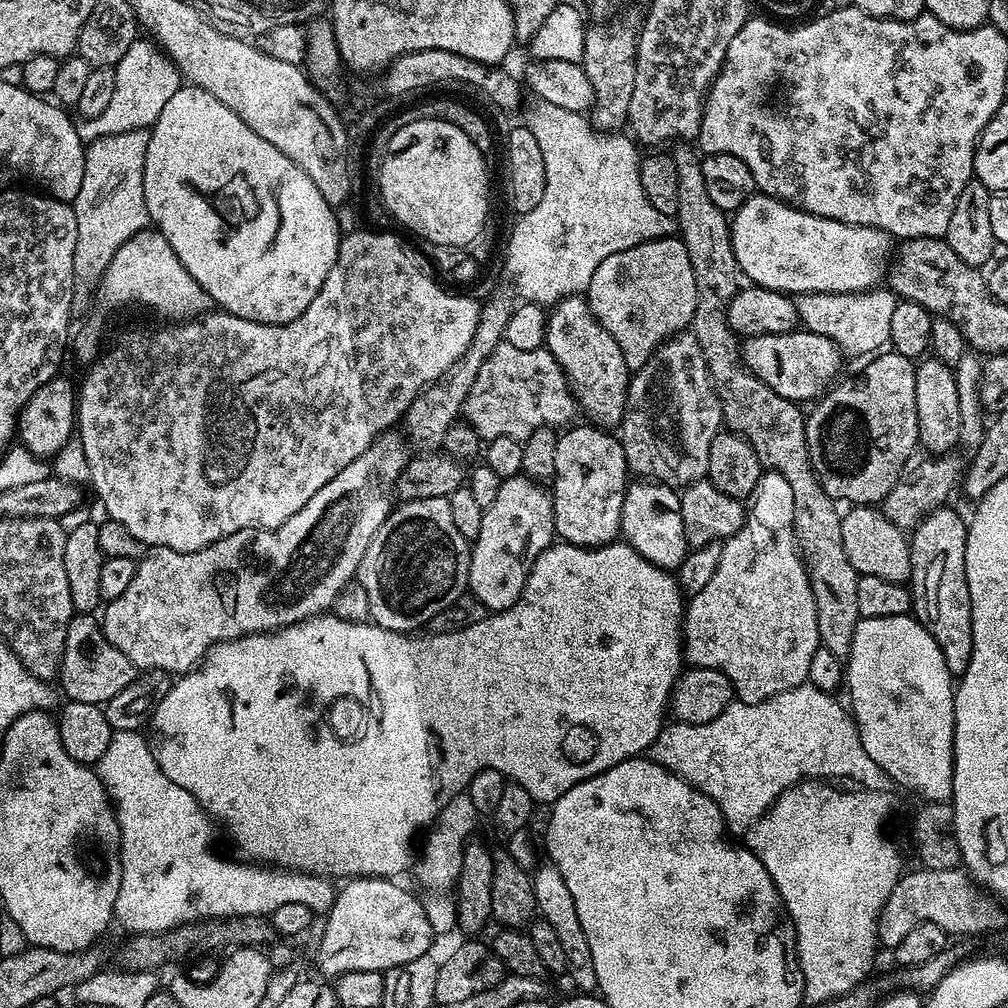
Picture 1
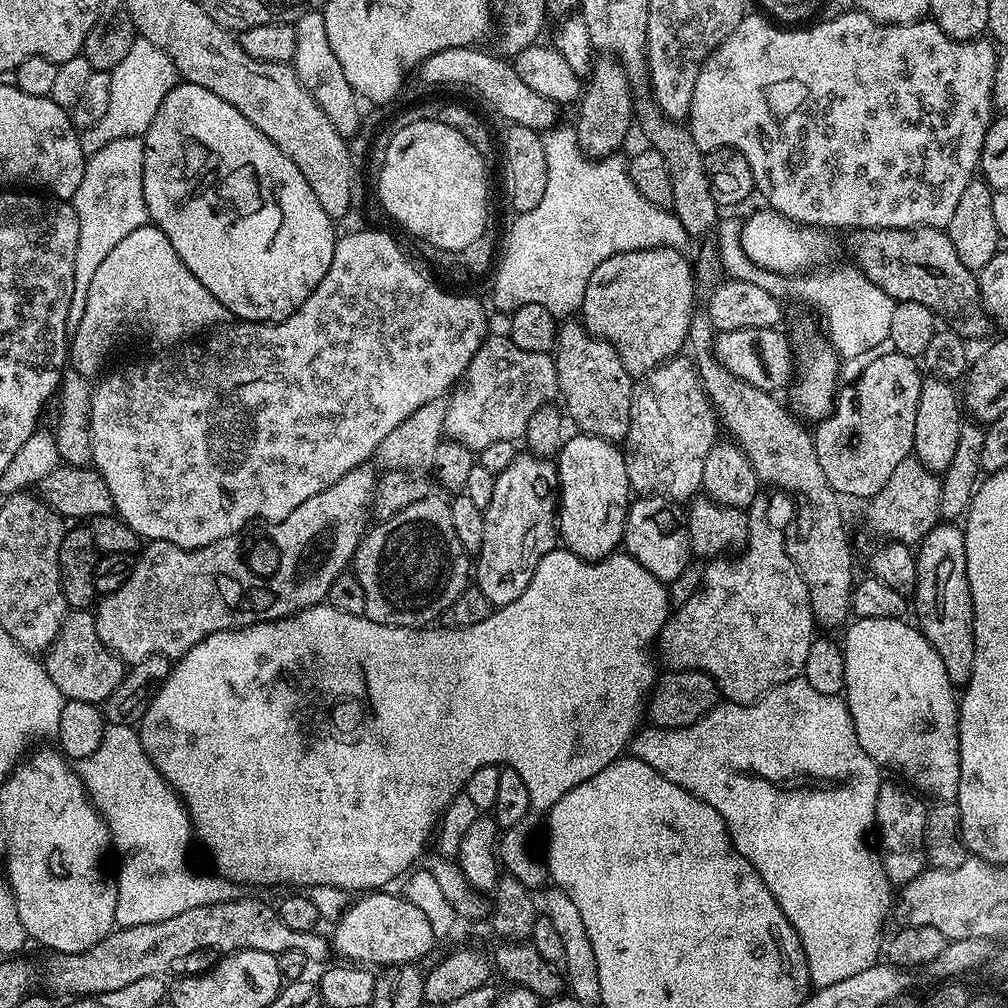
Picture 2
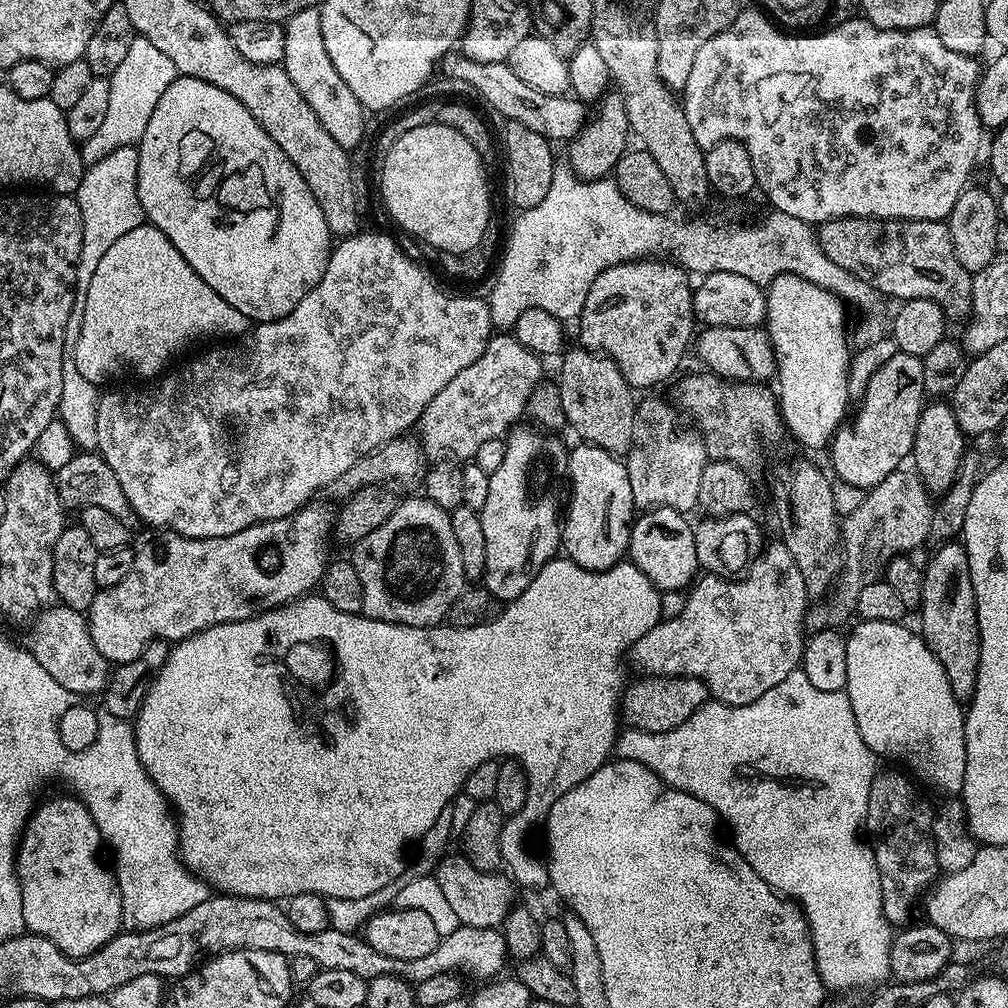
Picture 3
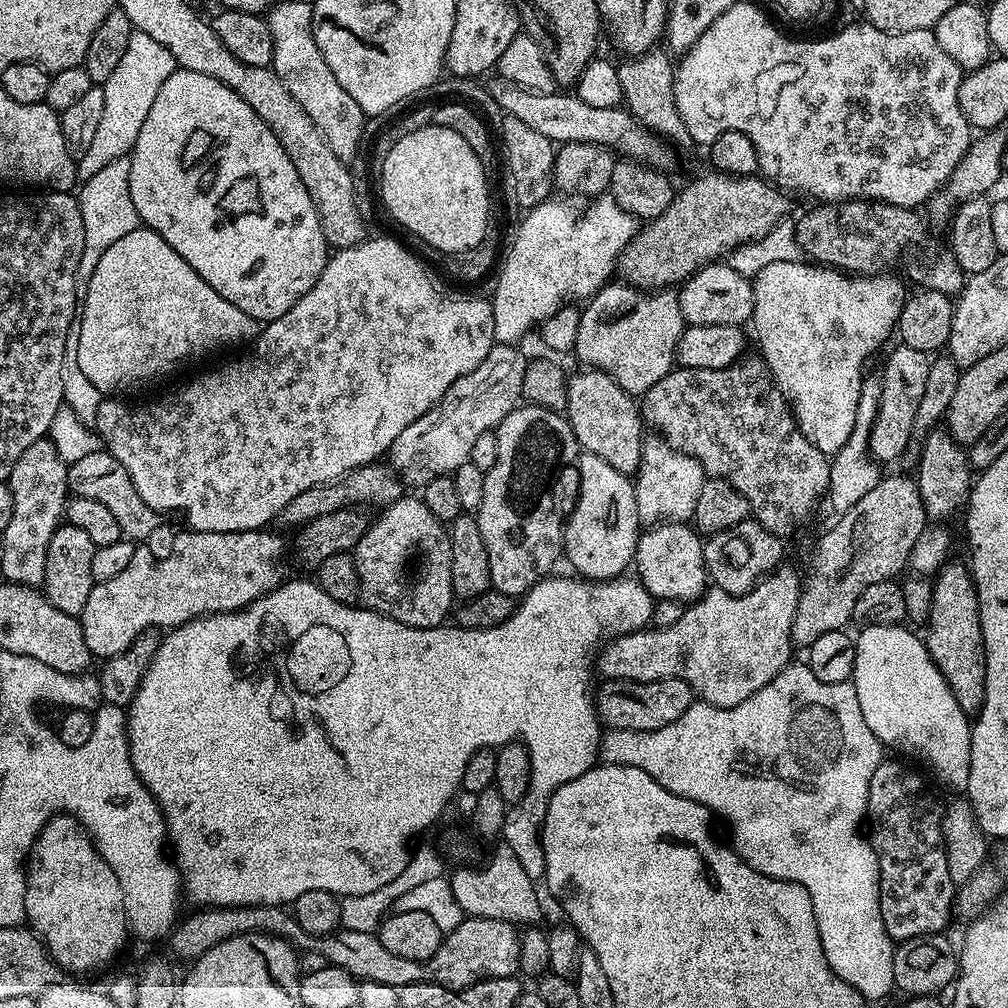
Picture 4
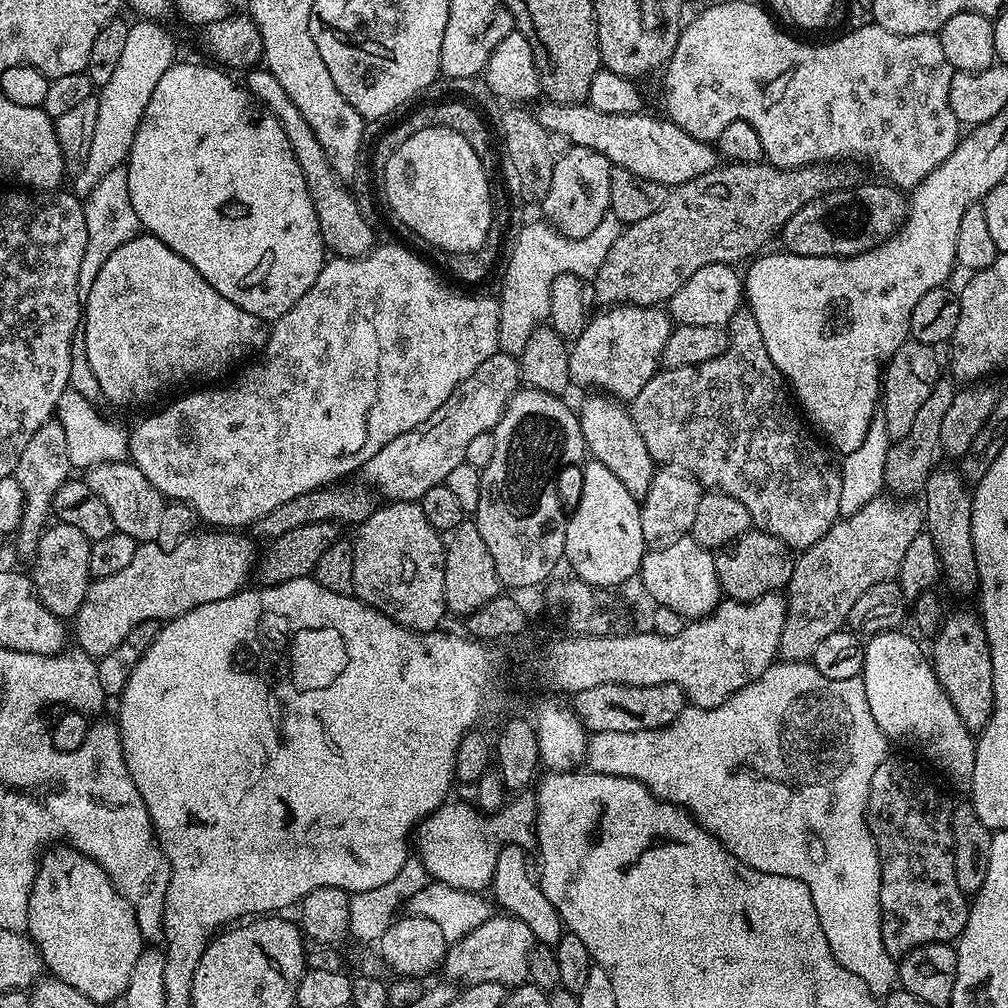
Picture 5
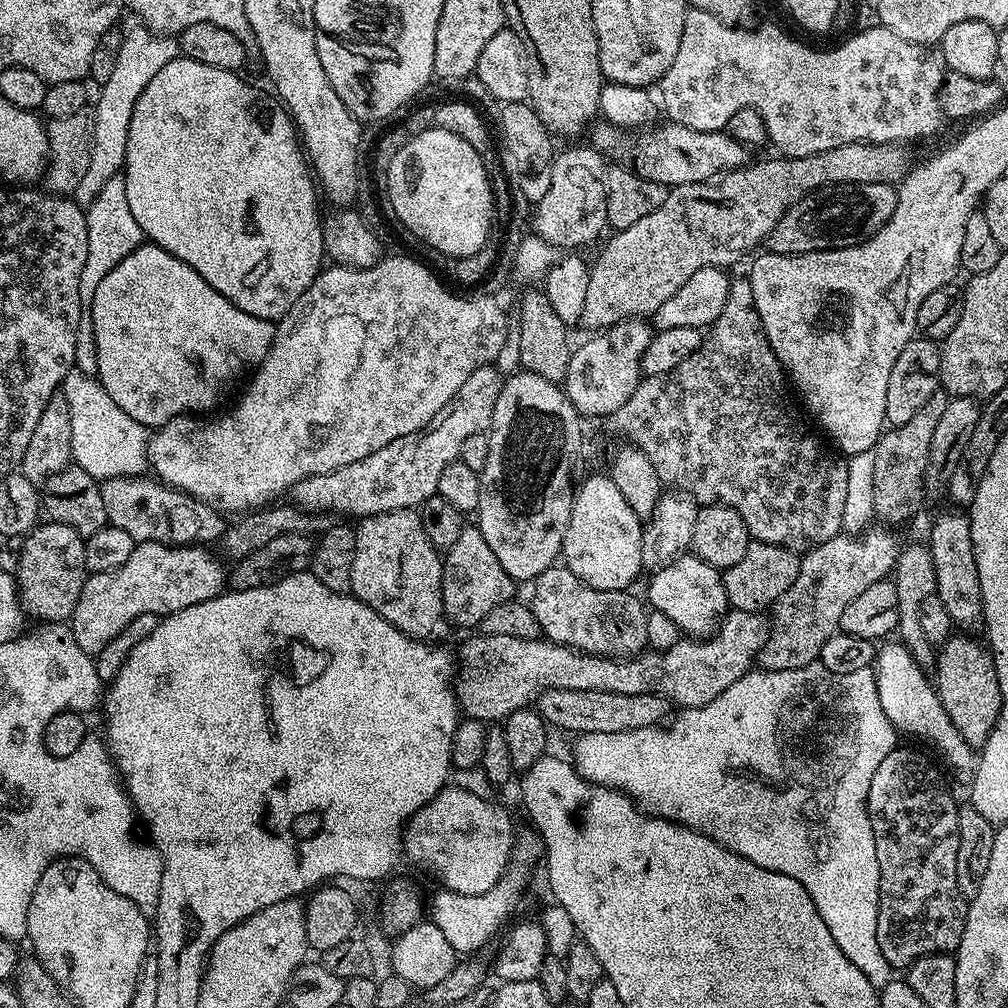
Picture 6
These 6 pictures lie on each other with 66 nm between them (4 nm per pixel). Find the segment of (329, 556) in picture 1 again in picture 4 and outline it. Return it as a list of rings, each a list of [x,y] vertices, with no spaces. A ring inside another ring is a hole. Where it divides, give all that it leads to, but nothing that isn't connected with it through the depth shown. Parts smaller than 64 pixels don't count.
[[[183,530],[172,540],[168,556],[156,560],[148,546],[137,546],[134,558],[126,570],[121,570],[114,578],[106,578],[93,583],[90,598],[78,617],[86,646],[93,657],[107,658],[122,654],[147,628],[171,630],[179,624],[196,620],[199,616],[213,616],[215,612],[237,612],[247,604],[253,604],[267,592],[273,592],[285,579],[284,540],[272,530],[255,532],[193,532]]]

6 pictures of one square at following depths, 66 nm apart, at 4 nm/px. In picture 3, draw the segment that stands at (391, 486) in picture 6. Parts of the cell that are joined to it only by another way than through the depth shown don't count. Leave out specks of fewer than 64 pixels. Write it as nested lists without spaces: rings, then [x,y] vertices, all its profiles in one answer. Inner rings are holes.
[[[493,335],[478,362],[470,362],[426,406],[418,425],[421,448],[432,458],[447,454],[464,462],[475,457],[482,442],[501,439],[519,421],[516,419],[525,415],[530,394],[542,382],[544,368],[540,364],[541,357],[526,350],[515,335]]]

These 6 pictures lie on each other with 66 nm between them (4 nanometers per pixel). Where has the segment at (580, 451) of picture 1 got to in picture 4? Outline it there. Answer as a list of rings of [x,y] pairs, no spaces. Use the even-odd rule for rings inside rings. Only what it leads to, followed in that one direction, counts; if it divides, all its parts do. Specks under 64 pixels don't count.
[[[584,452],[579,457],[580,493],[572,513],[563,525],[563,555],[577,568],[583,579],[599,582],[625,575],[636,559],[636,543],[640,540],[642,525],[638,518],[638,502],[633,481],[624,476],[610,462],[602,462],[594,454]]]

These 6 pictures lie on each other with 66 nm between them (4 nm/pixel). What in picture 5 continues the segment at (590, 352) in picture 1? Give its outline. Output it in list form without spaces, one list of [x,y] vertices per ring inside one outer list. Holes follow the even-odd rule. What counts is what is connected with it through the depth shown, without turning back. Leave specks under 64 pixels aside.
[[[588,394],[578,407],[582,438],[591,459],[602,462],[606,470],[617,476],[618,482],[630,490],[630,494],[642,498],[650,490],[650,482],[656,477],[658,465],[653,460],[638,426],[634,426],[631,411],[621,401],[607,394]]]

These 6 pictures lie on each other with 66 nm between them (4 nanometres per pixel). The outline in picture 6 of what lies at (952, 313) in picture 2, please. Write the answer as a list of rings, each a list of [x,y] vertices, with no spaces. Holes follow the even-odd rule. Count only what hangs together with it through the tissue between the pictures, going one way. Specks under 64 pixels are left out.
[[[833,184],[827,190],[811,192],[806,198],[794,202],[778,226],[770,230],[767,251],[774,254],[797,256],[807,252],[821,252],[827,248],[845,248],[868,240],[894,214],[896,188],[890,184]]]

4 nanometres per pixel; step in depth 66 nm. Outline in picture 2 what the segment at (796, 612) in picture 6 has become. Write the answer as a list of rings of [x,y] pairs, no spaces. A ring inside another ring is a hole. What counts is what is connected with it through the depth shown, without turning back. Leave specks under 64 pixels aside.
[[[909,456],[890,474],[886,486],[869,499],[868,524],[876,533],[888,534],[887,539],[893,543],[917,545],[939,523],[940,497],[941,477],[923,467],[914,456]]]

